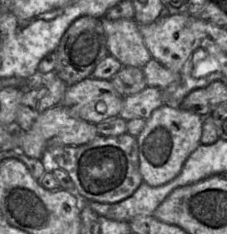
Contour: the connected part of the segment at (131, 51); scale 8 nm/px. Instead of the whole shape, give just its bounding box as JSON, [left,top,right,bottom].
[101,18,151,68]

